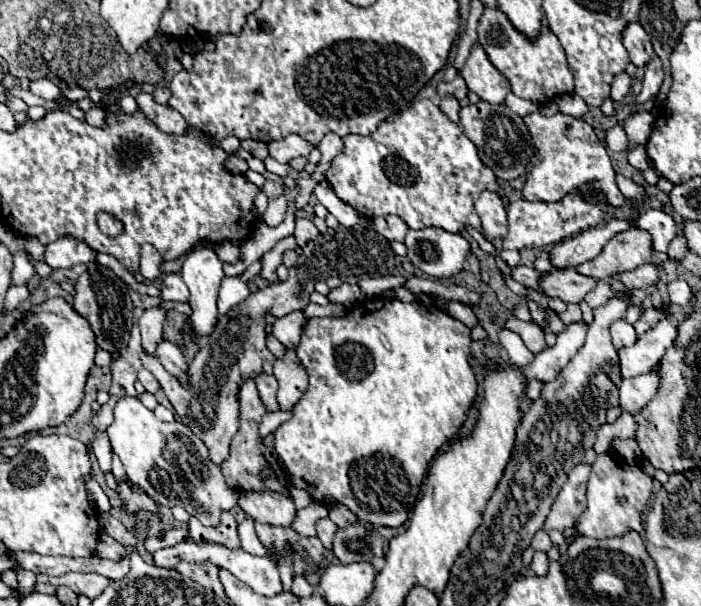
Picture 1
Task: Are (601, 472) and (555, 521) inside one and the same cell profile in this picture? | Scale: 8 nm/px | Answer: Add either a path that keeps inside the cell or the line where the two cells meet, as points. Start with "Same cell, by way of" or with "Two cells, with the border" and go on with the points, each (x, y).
Two cells, with the border (575, 527), (575, 523), (578, 523), (580, 516), (586, 511), (587, 508), (586, 488), (588, 478), (591, 472), (591, 465)

